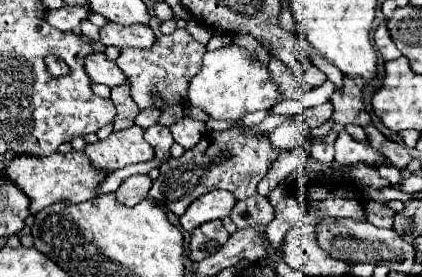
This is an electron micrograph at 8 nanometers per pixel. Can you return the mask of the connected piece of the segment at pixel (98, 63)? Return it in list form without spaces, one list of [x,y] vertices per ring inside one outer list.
[[[90,53],[90,57],[86,57],[86,75],[92,83],[104,83],[108,87],[116,87],[126,79],[118,65],[106,59],[104,53]]]

